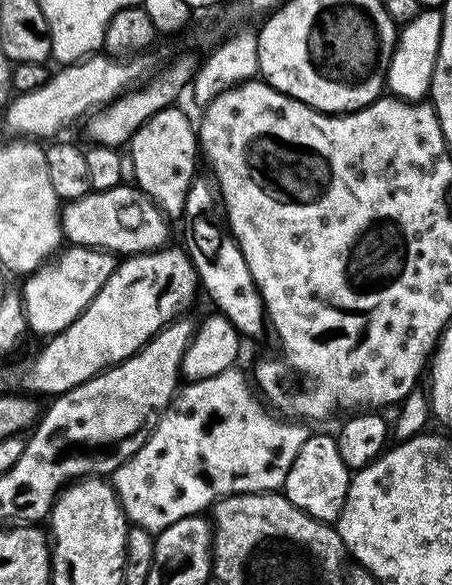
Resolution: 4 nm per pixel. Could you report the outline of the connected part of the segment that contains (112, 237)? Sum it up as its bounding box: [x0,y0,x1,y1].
[59,182,171,256]

